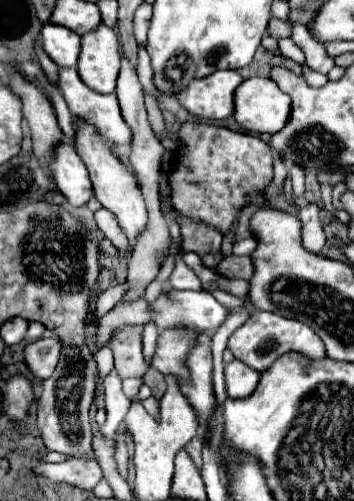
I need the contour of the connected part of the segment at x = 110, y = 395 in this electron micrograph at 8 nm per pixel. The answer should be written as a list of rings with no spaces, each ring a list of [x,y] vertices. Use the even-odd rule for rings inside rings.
[[[113,368],[107,378],[105,378],[105,410],[107,410],[107,420],[105,424],[99,426],[99,432],[105,438],[113,438],[131,406],[131,400],[123,394],[121,390],[121,378],[117,374],[117,370]]]

